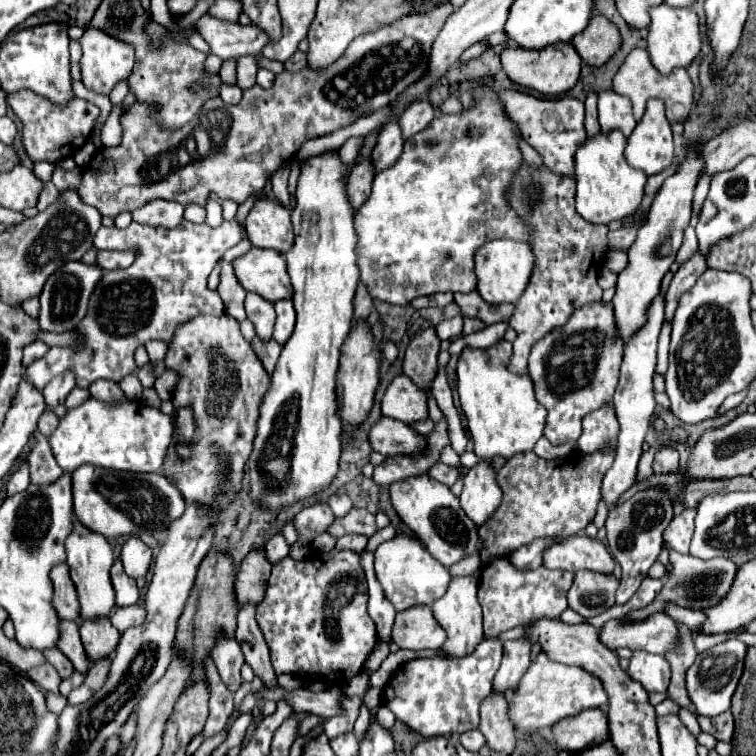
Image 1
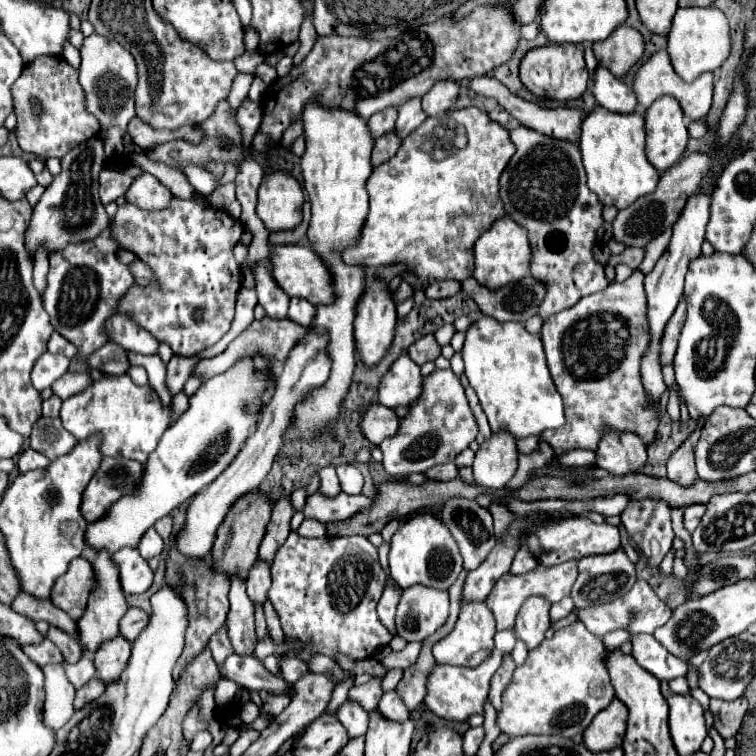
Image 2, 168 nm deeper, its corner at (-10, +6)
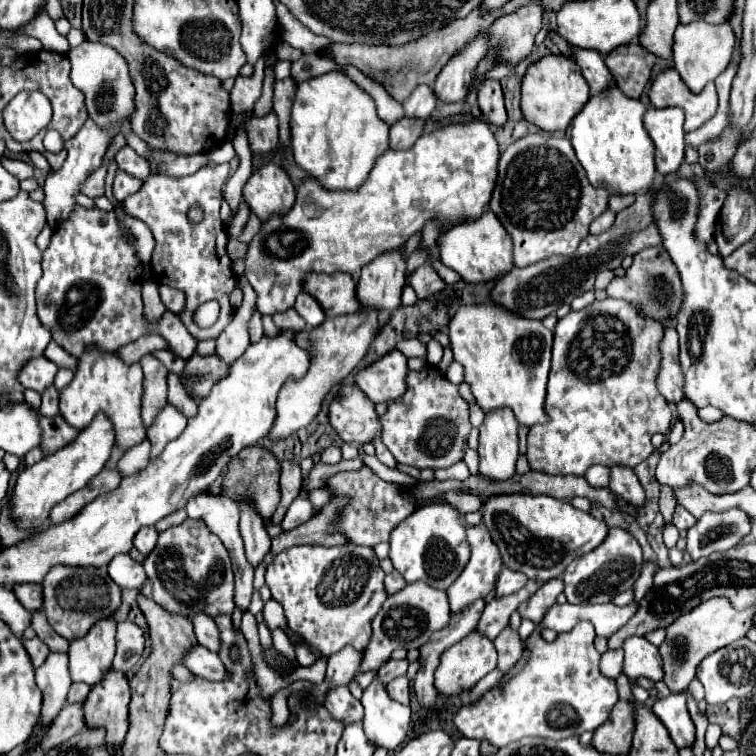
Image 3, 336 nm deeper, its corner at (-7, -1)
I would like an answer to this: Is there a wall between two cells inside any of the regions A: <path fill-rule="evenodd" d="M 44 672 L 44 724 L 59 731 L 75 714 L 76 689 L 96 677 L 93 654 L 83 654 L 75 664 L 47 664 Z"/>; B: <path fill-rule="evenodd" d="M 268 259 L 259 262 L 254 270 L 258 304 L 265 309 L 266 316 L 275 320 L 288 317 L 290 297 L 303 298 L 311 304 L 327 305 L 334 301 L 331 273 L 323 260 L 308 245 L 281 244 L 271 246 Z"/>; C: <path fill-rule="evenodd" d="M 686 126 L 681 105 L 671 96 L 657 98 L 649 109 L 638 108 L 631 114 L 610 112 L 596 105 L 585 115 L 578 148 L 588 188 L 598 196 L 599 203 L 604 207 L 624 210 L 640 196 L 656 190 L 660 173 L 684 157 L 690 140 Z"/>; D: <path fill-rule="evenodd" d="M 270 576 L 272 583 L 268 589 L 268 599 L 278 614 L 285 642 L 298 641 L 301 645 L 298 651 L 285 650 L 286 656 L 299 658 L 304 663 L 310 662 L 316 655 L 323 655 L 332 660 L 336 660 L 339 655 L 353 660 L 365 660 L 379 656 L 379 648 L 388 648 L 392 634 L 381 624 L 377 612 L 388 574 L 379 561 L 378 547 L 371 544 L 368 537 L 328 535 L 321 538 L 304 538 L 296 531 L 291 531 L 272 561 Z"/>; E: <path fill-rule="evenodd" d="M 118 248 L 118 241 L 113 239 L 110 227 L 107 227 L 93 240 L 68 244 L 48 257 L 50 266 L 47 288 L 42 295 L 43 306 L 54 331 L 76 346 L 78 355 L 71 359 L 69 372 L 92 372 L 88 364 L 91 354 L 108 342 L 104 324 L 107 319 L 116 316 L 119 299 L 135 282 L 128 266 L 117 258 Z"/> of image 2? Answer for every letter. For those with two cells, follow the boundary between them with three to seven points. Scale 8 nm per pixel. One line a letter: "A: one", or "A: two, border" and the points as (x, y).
A: two, border (64, 664), (63, 668), (66, 678), (75, 689)
B: two, border (267, 260), (272, 278), (290, 296)
C: two, border (644, 109), (644, 154), (646, 159), (659, 173)
D: one
E: one

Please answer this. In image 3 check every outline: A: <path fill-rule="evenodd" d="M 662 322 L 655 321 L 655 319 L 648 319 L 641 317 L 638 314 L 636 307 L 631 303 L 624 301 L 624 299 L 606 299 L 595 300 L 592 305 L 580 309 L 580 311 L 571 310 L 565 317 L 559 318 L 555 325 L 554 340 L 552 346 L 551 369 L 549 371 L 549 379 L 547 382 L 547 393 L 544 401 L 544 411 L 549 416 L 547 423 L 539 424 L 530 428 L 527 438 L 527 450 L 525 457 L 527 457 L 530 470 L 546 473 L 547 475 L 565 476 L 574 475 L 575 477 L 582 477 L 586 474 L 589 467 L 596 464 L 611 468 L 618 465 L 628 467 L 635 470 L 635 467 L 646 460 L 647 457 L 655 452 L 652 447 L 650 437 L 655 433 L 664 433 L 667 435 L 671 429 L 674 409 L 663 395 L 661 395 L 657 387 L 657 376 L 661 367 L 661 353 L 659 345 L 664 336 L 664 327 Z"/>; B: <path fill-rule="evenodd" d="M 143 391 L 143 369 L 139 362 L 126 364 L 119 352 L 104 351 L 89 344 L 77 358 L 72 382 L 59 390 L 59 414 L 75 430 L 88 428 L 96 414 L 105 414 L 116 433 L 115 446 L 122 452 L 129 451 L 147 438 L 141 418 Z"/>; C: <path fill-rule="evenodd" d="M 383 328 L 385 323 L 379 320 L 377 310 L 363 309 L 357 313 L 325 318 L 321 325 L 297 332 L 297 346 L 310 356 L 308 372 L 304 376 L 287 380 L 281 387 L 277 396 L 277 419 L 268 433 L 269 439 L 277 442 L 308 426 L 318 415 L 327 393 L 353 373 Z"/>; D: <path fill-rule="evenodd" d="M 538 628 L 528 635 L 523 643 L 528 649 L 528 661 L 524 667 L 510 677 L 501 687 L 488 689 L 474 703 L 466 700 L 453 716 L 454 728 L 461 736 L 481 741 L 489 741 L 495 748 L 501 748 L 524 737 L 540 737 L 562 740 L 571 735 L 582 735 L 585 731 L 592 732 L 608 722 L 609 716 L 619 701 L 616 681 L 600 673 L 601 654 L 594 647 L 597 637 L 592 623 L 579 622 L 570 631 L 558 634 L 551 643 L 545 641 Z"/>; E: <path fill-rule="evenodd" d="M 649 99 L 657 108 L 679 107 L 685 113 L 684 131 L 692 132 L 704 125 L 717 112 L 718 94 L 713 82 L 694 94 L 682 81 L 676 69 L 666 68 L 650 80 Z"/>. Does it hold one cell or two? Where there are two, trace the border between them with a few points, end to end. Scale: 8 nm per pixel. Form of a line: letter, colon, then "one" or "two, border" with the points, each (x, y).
A: one
B: one
C: one
D: one
E: one

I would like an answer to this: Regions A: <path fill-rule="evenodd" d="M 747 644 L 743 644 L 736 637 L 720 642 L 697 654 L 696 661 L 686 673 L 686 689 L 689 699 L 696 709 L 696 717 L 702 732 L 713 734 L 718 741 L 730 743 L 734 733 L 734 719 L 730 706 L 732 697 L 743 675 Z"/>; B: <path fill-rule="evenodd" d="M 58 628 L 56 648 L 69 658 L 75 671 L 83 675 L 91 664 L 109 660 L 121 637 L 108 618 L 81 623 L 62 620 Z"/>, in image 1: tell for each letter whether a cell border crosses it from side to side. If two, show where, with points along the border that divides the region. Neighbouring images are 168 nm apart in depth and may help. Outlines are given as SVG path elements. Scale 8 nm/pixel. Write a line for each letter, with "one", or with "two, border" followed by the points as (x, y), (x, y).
A: two, border (729, 709), (713, 716), (697, 715)
B: two, border (79, 623), (79, 637), (85, 657), (91, 663)

